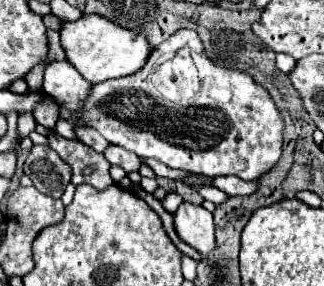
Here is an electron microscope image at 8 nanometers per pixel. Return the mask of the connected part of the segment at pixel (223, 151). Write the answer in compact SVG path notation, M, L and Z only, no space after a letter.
M179 29L165 43L155 47L143 69L93 85L77 113L67 111L67 107L59 103L57 107L61 119L73 125L93 127L109 143L121 145L141 159L157 159L173 169L185 169L209 177L237 175L245 181L255 181L281 157L283 121L269 93L247 73L215 65L205 55L201 39L193 29Z

